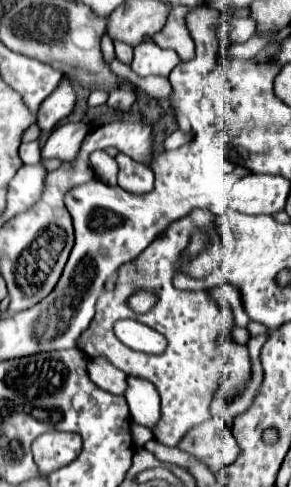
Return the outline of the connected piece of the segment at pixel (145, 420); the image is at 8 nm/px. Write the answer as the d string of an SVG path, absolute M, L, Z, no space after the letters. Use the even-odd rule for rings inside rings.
M127 377L125 399L131 409L131 417L135 423L145 427L153 427L159 419L159 405L157 405L157 389L151 381L141 377Z

